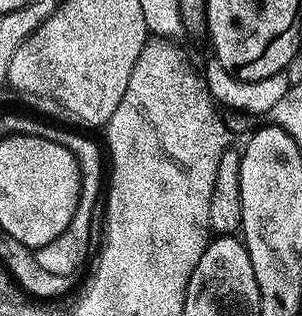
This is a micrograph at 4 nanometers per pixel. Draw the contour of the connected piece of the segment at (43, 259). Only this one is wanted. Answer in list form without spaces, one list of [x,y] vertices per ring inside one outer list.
[[[45,125],[42,129],[39,129],[39,133],[40,136],[51,139],[63,147],[67,147],[67,151],[71,151],[71,155],[75,155],[81,171],[81,194],[79,195],[79,203],[75,207],[75,215],[71,215],[71,223],[67,225],[67,231],[63,231],[63,235],[59,235],[59,239],[53,239],[51,243],[47,243],[42,249],[36,250],[39,267],[44,267],[47,271],[52,271],[55,275],[72,278],[74,276],[73,272],[89,257],[89,244],[93,241],[93,220],[96,217],[98,220],[99,217],[97,200],[100,197],[102,200],[103,197],[101,180],[104,177],[106,180],[107,177],[107,161],[103,156],[102,146],[100,149],[91,138],[84,137],[83,134],[76,133],[73,129],[60,129],[57,125]]]

